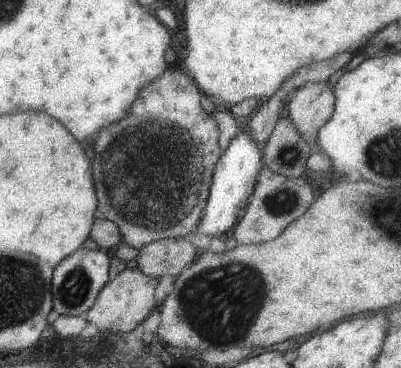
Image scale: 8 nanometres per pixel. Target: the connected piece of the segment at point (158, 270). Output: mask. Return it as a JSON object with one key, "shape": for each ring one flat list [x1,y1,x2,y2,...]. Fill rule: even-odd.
{"shape":[[187,237,154,240,137,249,134,260,144,275,160,278,162,275,177,276,182,269,198,256,198,249]]}

